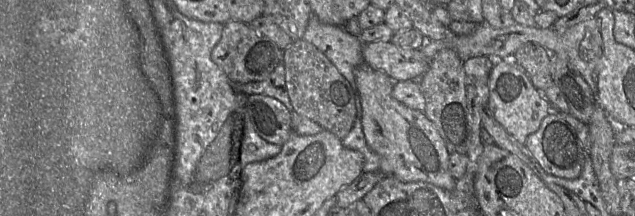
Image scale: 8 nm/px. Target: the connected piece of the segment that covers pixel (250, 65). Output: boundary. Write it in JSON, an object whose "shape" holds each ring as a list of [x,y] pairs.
{"shape":[[[232,21],[224,24],[221,39],[213,48],[211,58],[225,72],[230,82],[244,84],[265,80],[283,63],[284,50],[247,23]]]}

